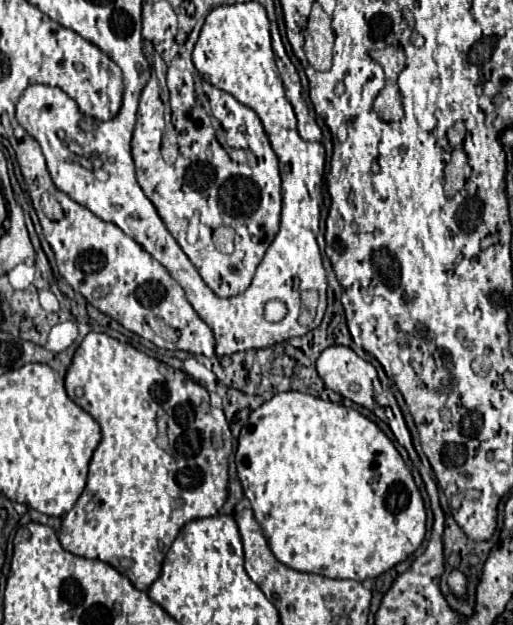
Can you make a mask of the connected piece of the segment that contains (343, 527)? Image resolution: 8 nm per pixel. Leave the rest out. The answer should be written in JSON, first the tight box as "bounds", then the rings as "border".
{"bounds":[235,390,427,582],"border":[[[293,390],[277,392],[271,400],[263,402],[259,408],[255,408],[251,412],[247,424],[241,428],[239,444],[237,444],[237,452],[235,452],[235,464],[237,464],[239,480],[243,484],[243,492],[251,502],[251,508],[255,512],[257,522],[263,528],[269,548],[273,550],[273,554],[279,562],[283,562],[285,566],[289,566],[293,570],[313,572],[313,574],[321,574],[327,578],[351,578],[351,580],[363,582],[363,580],[375,578],[375,576],[391,570],[395,564],[403,562],[409,554],[413,554],[421,546],[421,542],[425,538],[425,518],[427,518],[425,504],[419,494],[419,488],[413,482],[411,470],[403,462],[395,444],[379,430],[379,426],[375,422],[371,422],[357,410],[347,408],[343,404],[333,404],[329,400],[321,400],[311,394],[293,392]]]}

